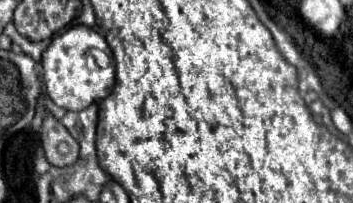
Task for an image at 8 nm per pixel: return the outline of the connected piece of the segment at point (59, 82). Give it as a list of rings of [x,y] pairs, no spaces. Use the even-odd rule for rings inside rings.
[[[75,25],[71,29],[67,29],[65,33],[55,35],[51,39],[49,49],[43,53],[43,83],[45,83],[47,95],[59,107],[63,107],[67,111],[81,111],[81,109],[89,107],[91,103],[103,101],[115,85],[115,59],[113,59],[113,53],[111,53],[105,37],[99,31],[95,31],[91,27],[83,27],[83,25]]]

